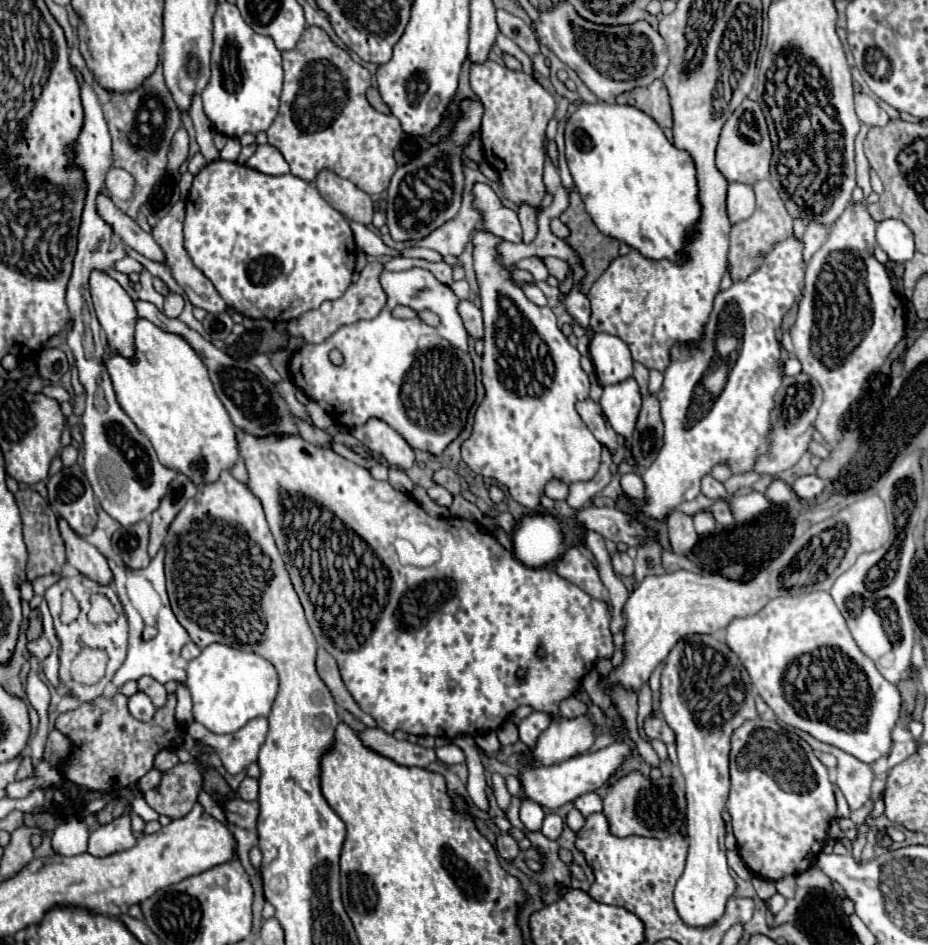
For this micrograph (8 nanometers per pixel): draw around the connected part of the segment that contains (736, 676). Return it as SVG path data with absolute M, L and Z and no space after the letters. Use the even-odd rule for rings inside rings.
M689 635L683 637L667 655L661 673L661 695L659 695L661 715L675 733L679 769L685 779L687 791L687 835L689 835L689 855L683 875L675 885L675 907L681 919L691 927L709 927L725 913L727 899L735 893L735 881L729 875L725 841L725 823L721 813L729 795L729 737L747 719L757 717L753 683L747 669L739 657L723 643L711 635Z

